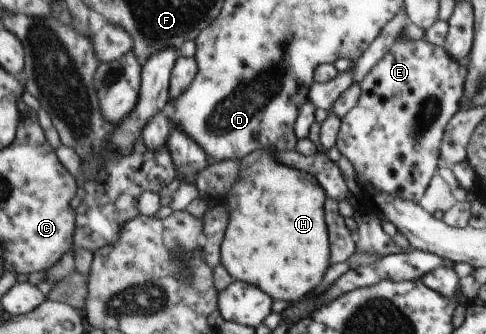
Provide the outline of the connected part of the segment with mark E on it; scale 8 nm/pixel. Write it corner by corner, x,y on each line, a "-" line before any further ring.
399,35
388,47
387,53
377,63
373,64
373,67
367,72
367,75
358,83
360,85
360,96
357,98
356,104
340,119
340,128
338,129
334,146
340,155
343,155
351,163
357,181
361,185
365,183
367,189
393,194
404,200
414,201
417,204
419,199
423,197
424,189
427,189
429,179
431,179
431,175
435,171
437,147
440,146
439,141
442,141
441,133
443,133
443,127
446,127
445,123
449,123
450,119
456,114
455,111
459,109
457,103
459,103
459,97
462,97
464,93
464,82
466,79
466,67
451,61
443,47
432,46
422,39
415,41
403,40
402,36

